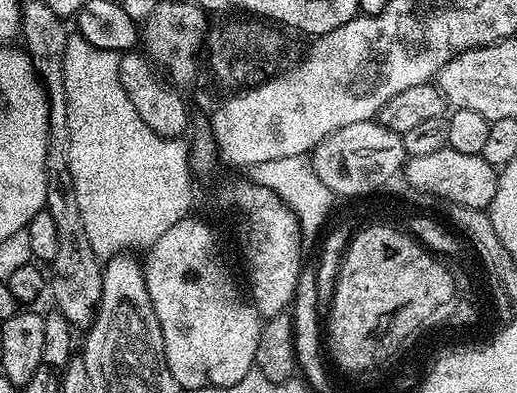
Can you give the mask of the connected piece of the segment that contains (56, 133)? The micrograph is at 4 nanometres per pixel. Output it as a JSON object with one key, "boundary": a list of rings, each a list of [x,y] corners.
{"boundary":[[[50,66],[50,80],[45,84],[45,88],[50,99],[50,170],[52,171],[46,206],[52,217],[58,221],[58,231],[60,232],[60,252],[52,263],[53,269],[58,269],[55,274],[52,274],[52,294],[54,290],[54,298],[58,301],[57,313],[68,316],[68,320],[72,320],[75,328],[82,328],[82,326],[83,328],[89,328],[98,315],[98,305],[102,300],[104,262],[92,248],[92,240],[88,240],[88,232],[84,232],[84,220],[80,216],[80,204],[76,204],[76,184],[72,180],[72,172],[70,171],[70,129],[66,123],[68,100],[66,99],[64,82],[58,82],[58,70],[54,70],[54,66]]]}

